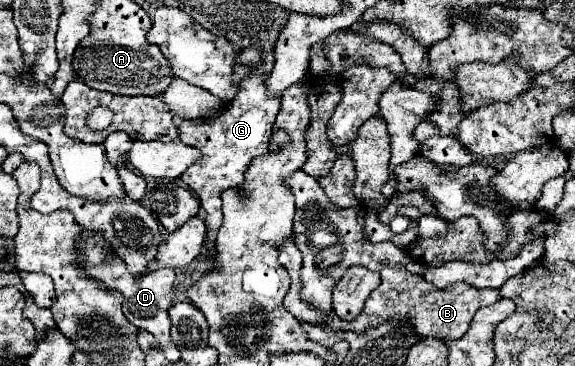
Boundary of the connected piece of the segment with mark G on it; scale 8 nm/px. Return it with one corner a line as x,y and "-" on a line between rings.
266,75
246,77
234,97
234,101
214,121
208,121
206,125
202,125
202,120
184,120
178,127
180,141
184,145
200,149
200,153
202,153
200,161
192,163
182,173
180,179
198,195
200,205
206,211
204,223
208,227
208,231
206,231
208,241
216,241
218,229
222,225
220,193
224,193
228,189
240,189
240,185
244,185
244,173
248,171
248,165
256,157
270,151
268,141
270,141
272,129
274,129
274,119
280,109
280,99
266,95
264,79
266,79

